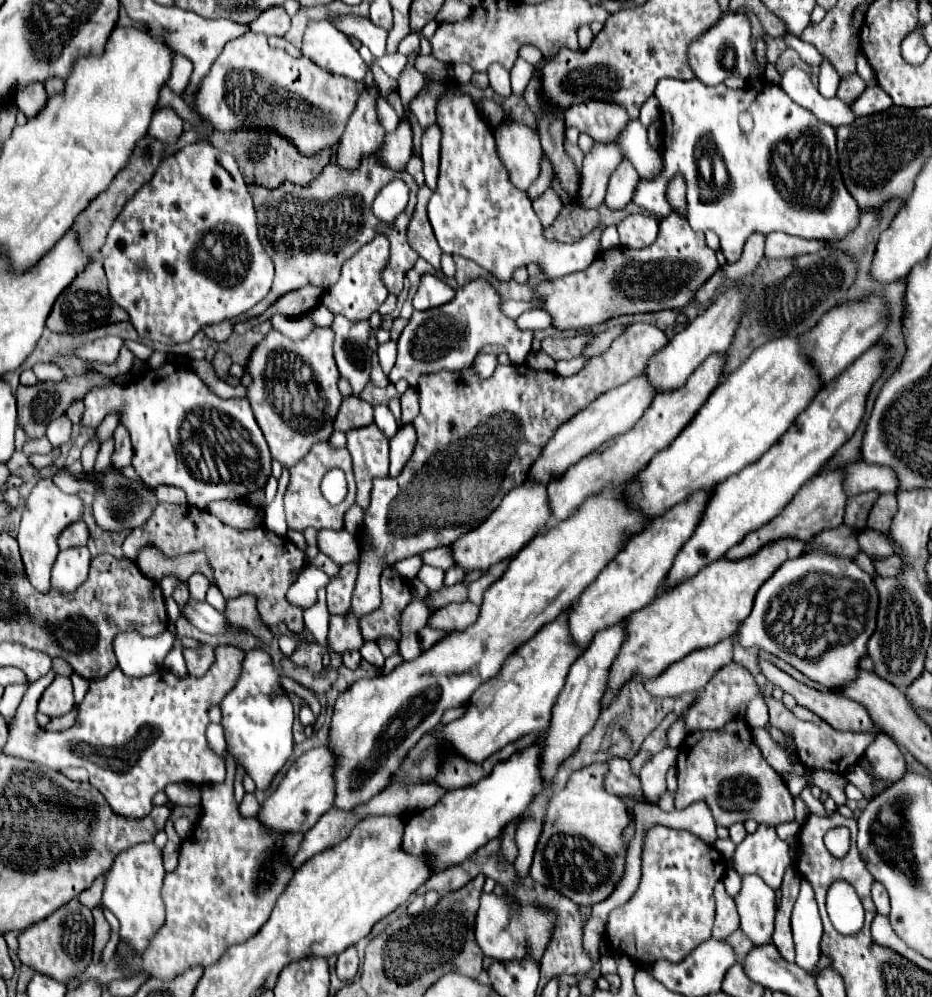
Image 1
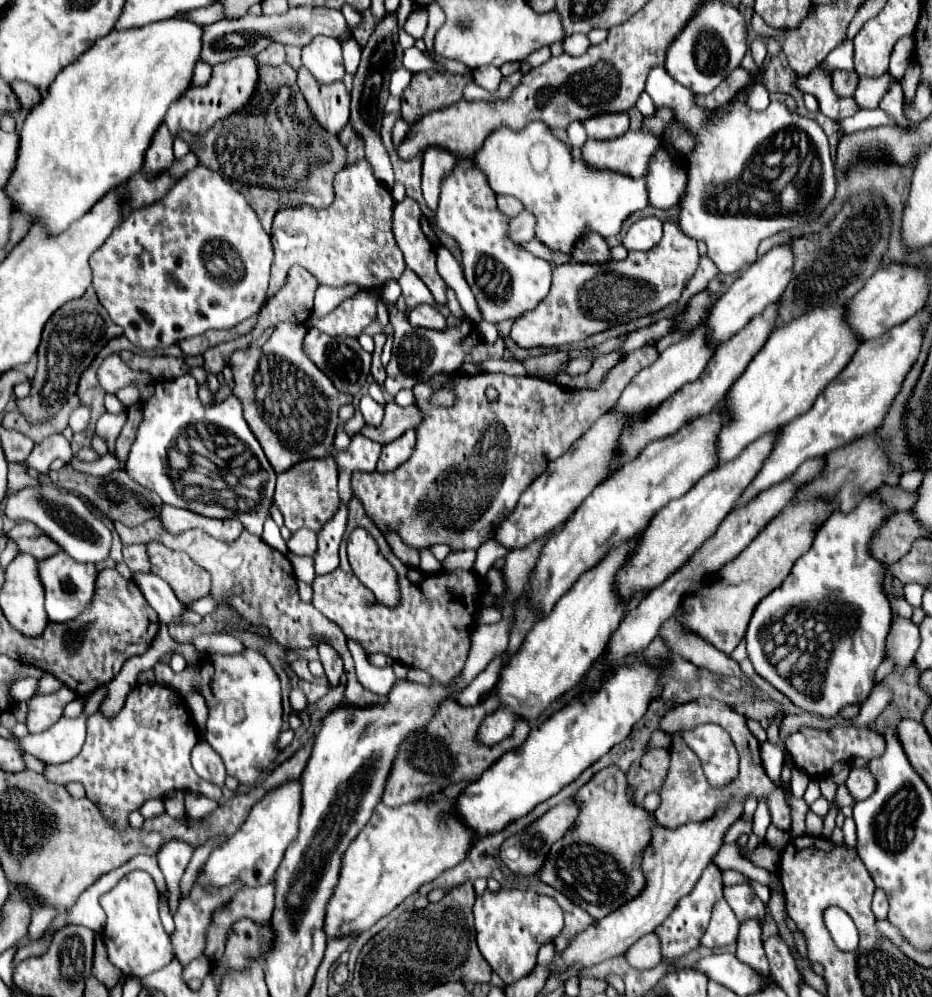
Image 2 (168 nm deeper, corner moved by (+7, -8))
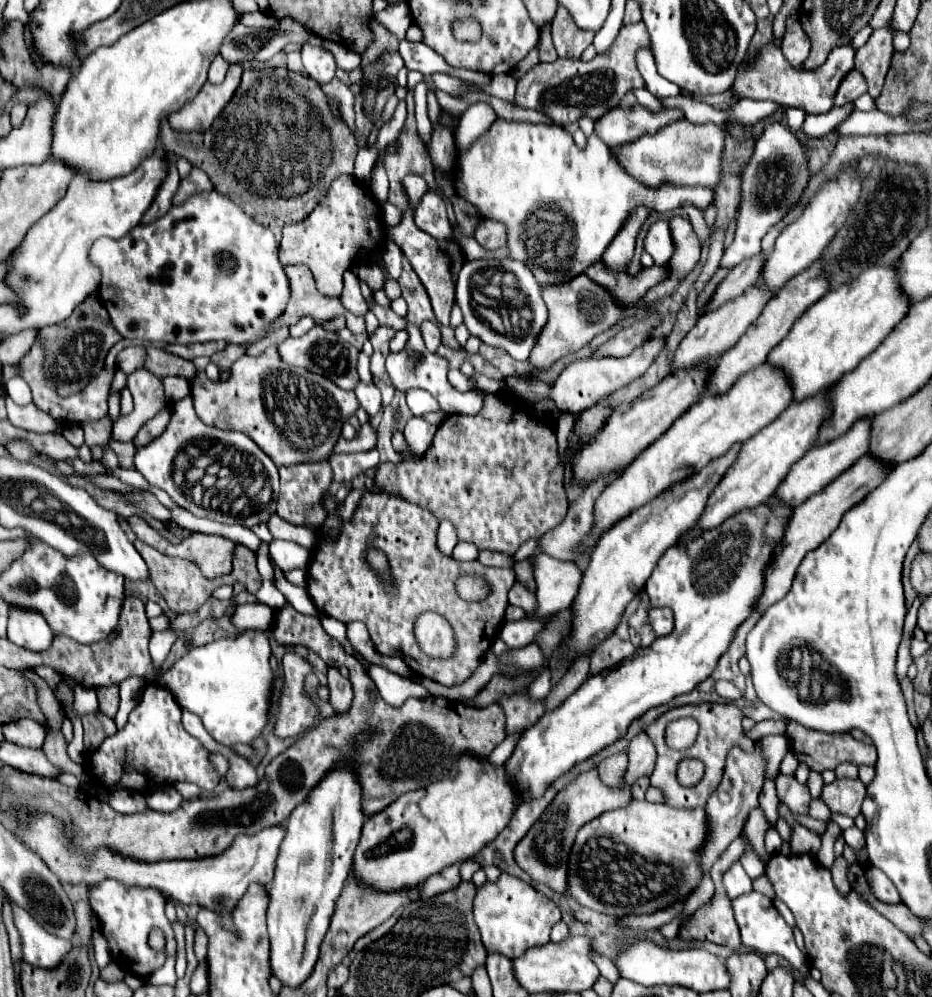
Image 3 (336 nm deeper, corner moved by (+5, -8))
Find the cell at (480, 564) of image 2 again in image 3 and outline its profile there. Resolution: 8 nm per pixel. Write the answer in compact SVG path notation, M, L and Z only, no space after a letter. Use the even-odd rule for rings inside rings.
M549 555L535 559L535 581L537 581L537 611L531 619L551 615L569 609L579 585L583 581L583 569L573 561L557 561Z

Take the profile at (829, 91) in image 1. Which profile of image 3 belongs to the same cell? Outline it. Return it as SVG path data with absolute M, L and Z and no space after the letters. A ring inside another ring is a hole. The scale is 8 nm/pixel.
M789 107L787 113L785 113L785 117L787 117L787 125L789 125L791 129L801 129L801 123L803 123L803 119L805 119L805 113L803 113L803 109Z

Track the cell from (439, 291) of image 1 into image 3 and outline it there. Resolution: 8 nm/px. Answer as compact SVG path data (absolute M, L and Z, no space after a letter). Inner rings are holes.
M425 321L425 323L421 325L421 333L423 333L423 339L425 339L425 347L427 347L431 353L435 353L437 347L441 345L439 327L437 327L435 323L431 323L431 321Z

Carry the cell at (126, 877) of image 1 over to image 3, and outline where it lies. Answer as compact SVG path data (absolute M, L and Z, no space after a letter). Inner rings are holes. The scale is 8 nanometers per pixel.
M101 881L89 889L89 903L101 923L101 933L109 941L113 959L127 971L137 977L147 979L155 969L163 967L169 955L175 955L175 935L171 929L171 921L165 915L165 897L155 893L153 889L127 889L127 885L119 885L117 881ZM153 927L163 929L167 937L165 953L155 953L147 945L149 931Z

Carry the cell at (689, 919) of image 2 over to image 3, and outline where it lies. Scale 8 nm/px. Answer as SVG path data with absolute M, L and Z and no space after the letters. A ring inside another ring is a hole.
M735 863L725 875L723 875L723 883L725 883L725 889L727 889L727 895L731 899L743 895L743 893L749 893L753 891L753 881L749 879L749 875L743 871L741 863Z

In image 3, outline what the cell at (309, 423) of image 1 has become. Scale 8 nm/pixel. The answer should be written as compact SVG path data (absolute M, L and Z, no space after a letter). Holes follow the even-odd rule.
M267 347L259 357L243 355L233 365L233 375L229 381L209 381L207 375L201 371L191 381L191 397L199 419L205 425L215 425L219 429L241 431L251 437L273 461L277 467L281 465L295 465L295 463L311 463L311 461L325 461L335 441L341 437L343 423L357 411L359 401L353 391L343 391L335 387L331 381L317 373L307 373L307 369L295 369L291 365L283 365L279 361L277 347Z

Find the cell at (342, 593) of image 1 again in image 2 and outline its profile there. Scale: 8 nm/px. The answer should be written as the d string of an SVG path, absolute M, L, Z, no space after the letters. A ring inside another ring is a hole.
M355 499L353 503L349 503L349 523L347 523L347 531L345 531L345 543L341 545L341 565L327 575L317 575L317 581L313 583L313 607L317 611L321 611L325 617L329 617L333 623L337 623L347 639L359 643L367 653L383 653L389 655L391 659L407 665L407 667L417 667L427 671L433 679L437 681L449 681L449 677L455 677L467 659L469 653L469 633L473 629L475 622L475 613L477 613L477 605L475 599L479 595L479 581L471 571L453 571L453 573L439 573L439 575L425 575L421 569L413 569L403 565L391 551L391 547L387 545L387 541L383 539L383 535L379 533L379 529L375 529L371 519L365 519L365 509L361 507L361 503ZM363 527L367 529L371 535L375 535L375 541L379 545L379 551L383 553L383 557L393 565L393 569L397 571L397 583L399 583L399 595L401 601L395 607L381 607L376 603L375 595L371 589L367 589L361 581L354 575L349 559L347 559L347 539L351 535L353 529Z

